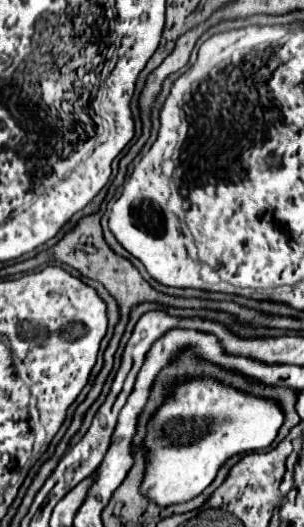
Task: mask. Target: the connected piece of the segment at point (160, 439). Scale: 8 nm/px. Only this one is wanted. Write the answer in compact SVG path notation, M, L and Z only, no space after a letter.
M209 378L181 382L149 424L145 436L149 464L141 492L157 504L167 506L191 500L191 496L197 496L213 482L227 458L245 450L267 448L275 440L281 424L283 412L273 400L247 396Z

